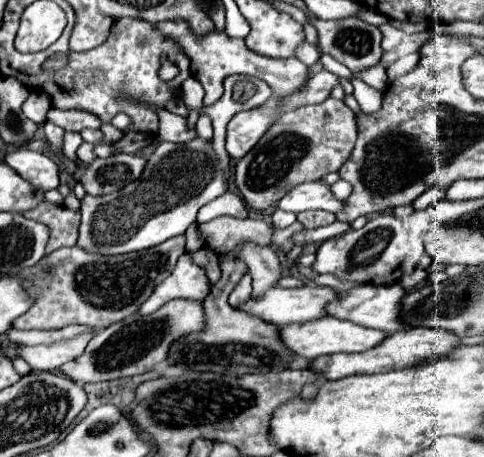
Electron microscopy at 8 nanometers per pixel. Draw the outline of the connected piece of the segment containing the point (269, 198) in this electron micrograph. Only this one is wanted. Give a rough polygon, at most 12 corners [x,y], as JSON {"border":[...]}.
{"border":[[339,99],[279,121],[235,165],[255,211],[337,171],[357,139]]}

